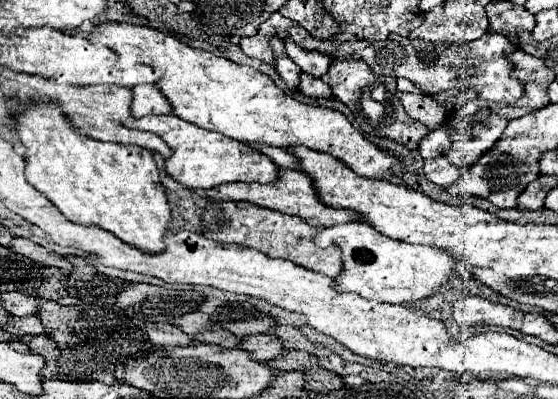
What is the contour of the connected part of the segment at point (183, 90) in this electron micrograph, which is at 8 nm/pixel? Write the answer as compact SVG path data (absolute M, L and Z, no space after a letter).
M99 23L91 31L71 29L69 33L109 45L109 49L118 55L121 65L143 65L153 69L157 82L152 85L159 87L159 91L167 97L173 107L173 115L207 131L217 131L243 143L257 141L281 149L305 145L313 151L333 155L361 177L371 179L389 179L393 169L401 165L395 155L389 155L377 145L369 143L339 111L303 105L297 99L285 95L269 75L259 73L253 67L237 65L209 51L193 49L163 31L155 31L153 27L139 27L131 23Z

